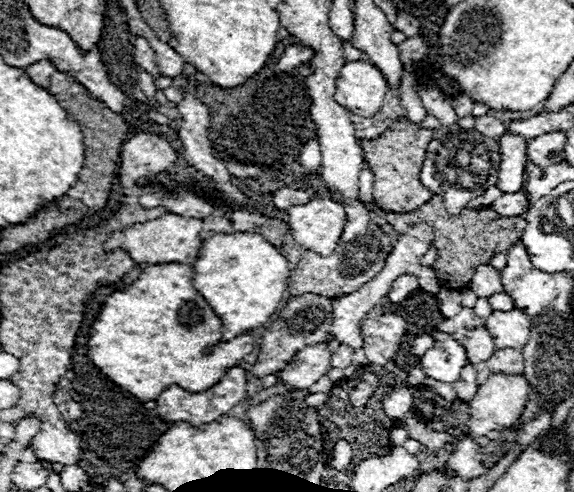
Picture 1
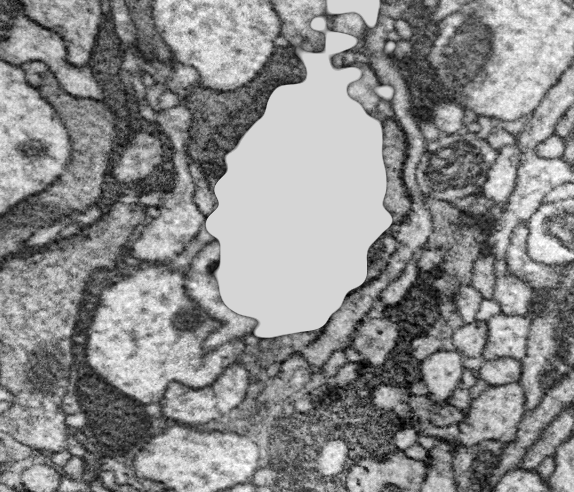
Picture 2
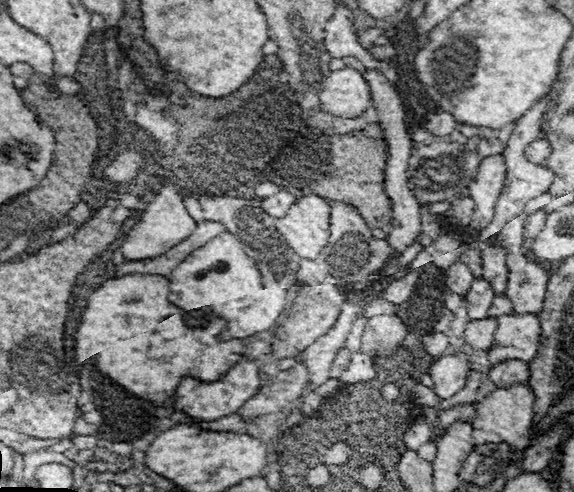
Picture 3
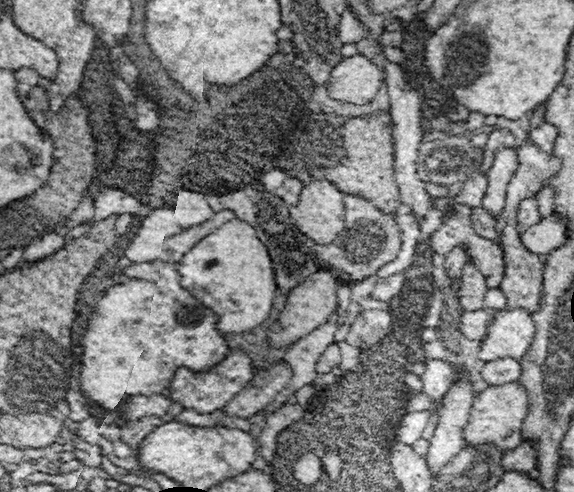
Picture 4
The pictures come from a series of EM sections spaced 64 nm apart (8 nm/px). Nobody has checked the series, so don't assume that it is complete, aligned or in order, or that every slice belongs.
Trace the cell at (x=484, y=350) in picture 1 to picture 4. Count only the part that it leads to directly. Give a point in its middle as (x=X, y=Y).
(x=474, y=325)

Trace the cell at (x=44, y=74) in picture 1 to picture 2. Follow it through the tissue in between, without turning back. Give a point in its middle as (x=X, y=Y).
(x=34, y=71)

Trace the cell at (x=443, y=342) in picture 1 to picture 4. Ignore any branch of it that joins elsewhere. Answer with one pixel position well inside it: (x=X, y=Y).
(x=440, y=374)

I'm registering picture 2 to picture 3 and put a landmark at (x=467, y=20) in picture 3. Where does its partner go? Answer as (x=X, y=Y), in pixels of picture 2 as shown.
(x=477, y=16)

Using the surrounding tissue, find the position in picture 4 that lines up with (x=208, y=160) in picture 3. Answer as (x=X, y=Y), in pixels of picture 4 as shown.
(x=222, y=145)

